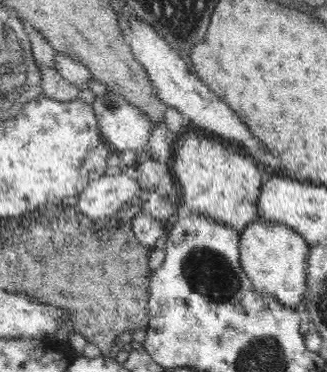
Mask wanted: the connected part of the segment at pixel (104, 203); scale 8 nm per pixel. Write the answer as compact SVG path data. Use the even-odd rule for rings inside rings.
M134 172L126 174L105 174L95 179L78 195L78 208L93 221L116 219L124 203L141 191Z

